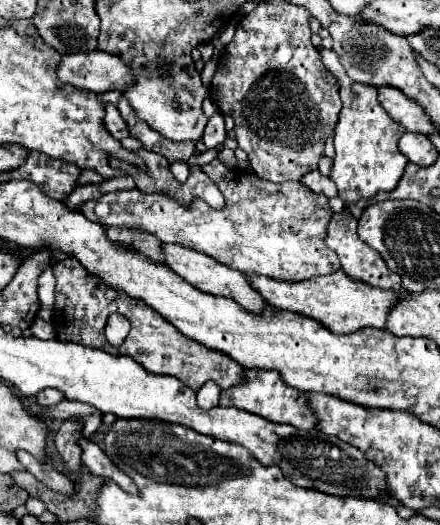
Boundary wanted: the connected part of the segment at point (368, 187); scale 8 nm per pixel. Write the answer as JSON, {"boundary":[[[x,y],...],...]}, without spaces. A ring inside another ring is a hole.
{"boundary":[[[322,50],[320,54],[324,66],[340,82],[340,98],[344,104],[334,130],[336,156],[330,172],[330,180],[334,180],[338,186],[340,200],[350,206],[350,204],[356,204],[360,196],[374,198],[378,192],[392,192],[402,178],[404,166],[408,164],[406,156],[400,154],[398,150],[398,140],[406,130],[384,112],[384,108],[376,98],[374,86],[366,86],[349,78],[336,52]]]}

